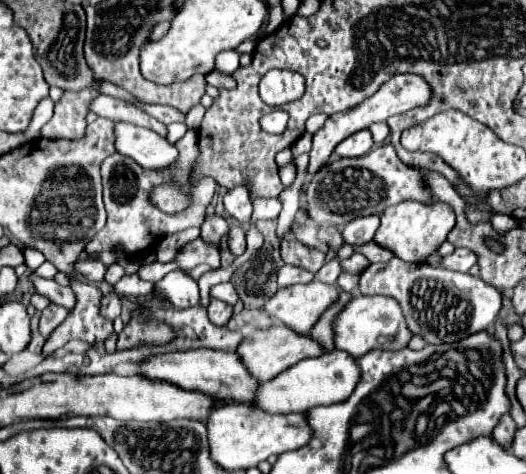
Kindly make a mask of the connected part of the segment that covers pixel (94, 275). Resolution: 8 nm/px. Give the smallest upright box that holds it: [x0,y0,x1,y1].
[73,259,107,283]

